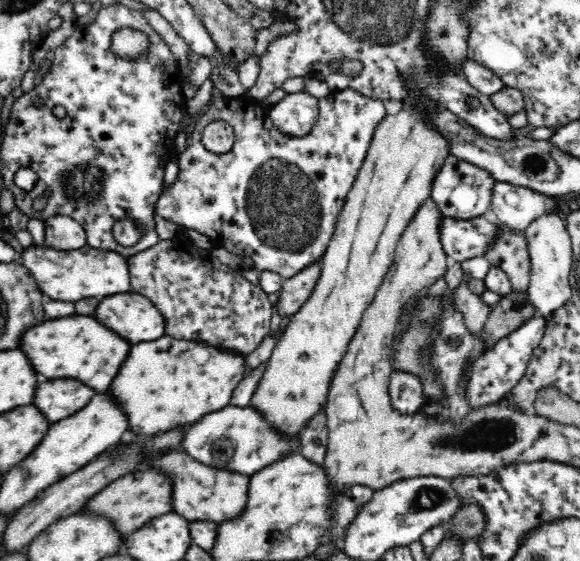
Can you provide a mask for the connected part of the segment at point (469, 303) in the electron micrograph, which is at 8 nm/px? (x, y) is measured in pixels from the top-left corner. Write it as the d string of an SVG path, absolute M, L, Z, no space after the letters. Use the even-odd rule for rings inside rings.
M462 281L451 292L455 307L462 313L464 327L476 338L481 337L481 330L488 318L492 305L487 305L479 295L469 290L468 285Z

